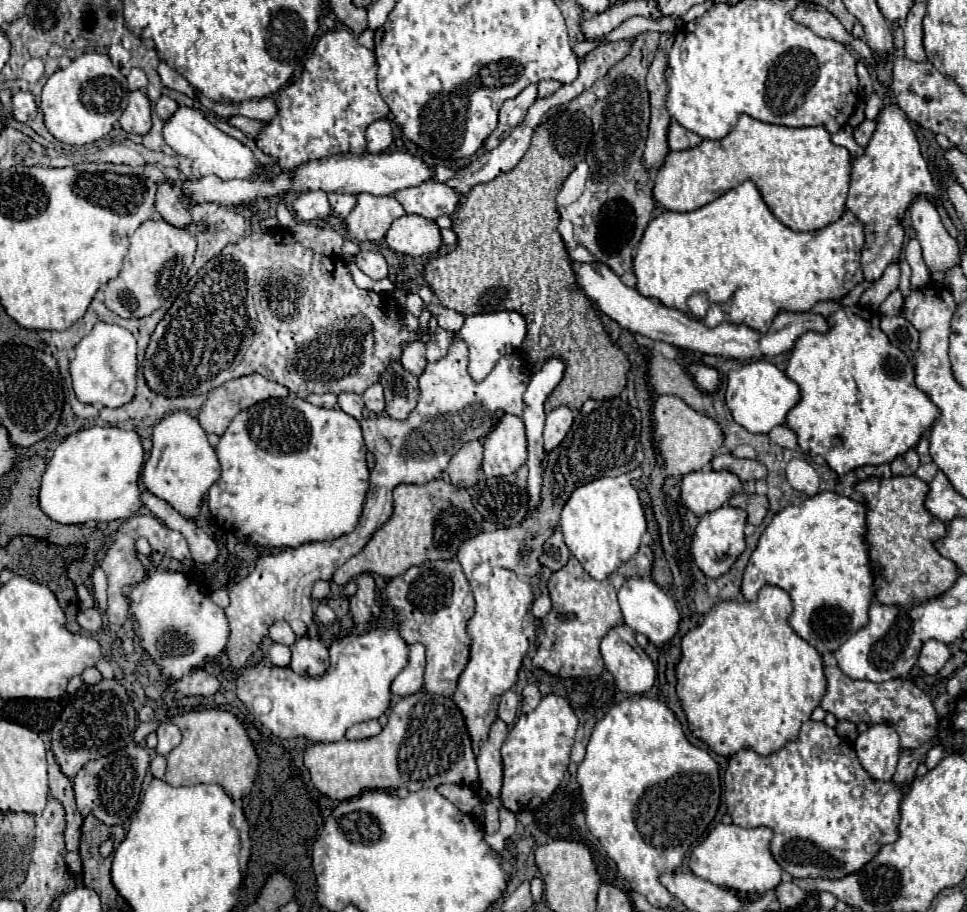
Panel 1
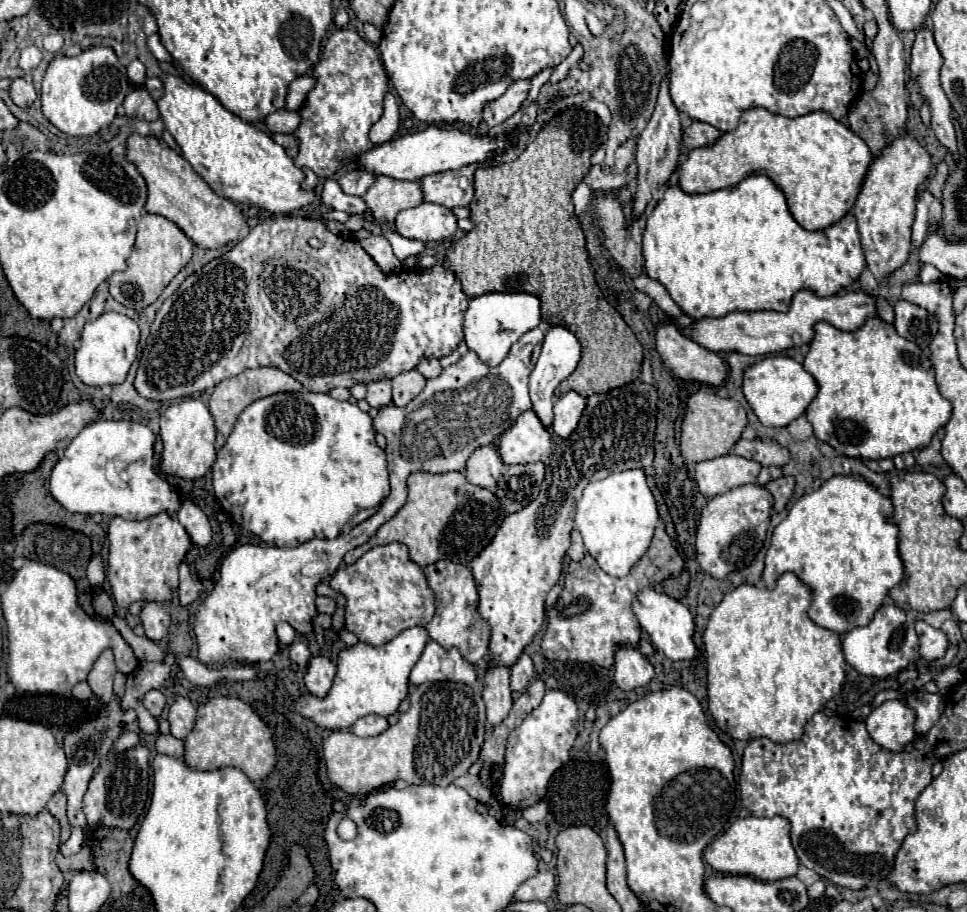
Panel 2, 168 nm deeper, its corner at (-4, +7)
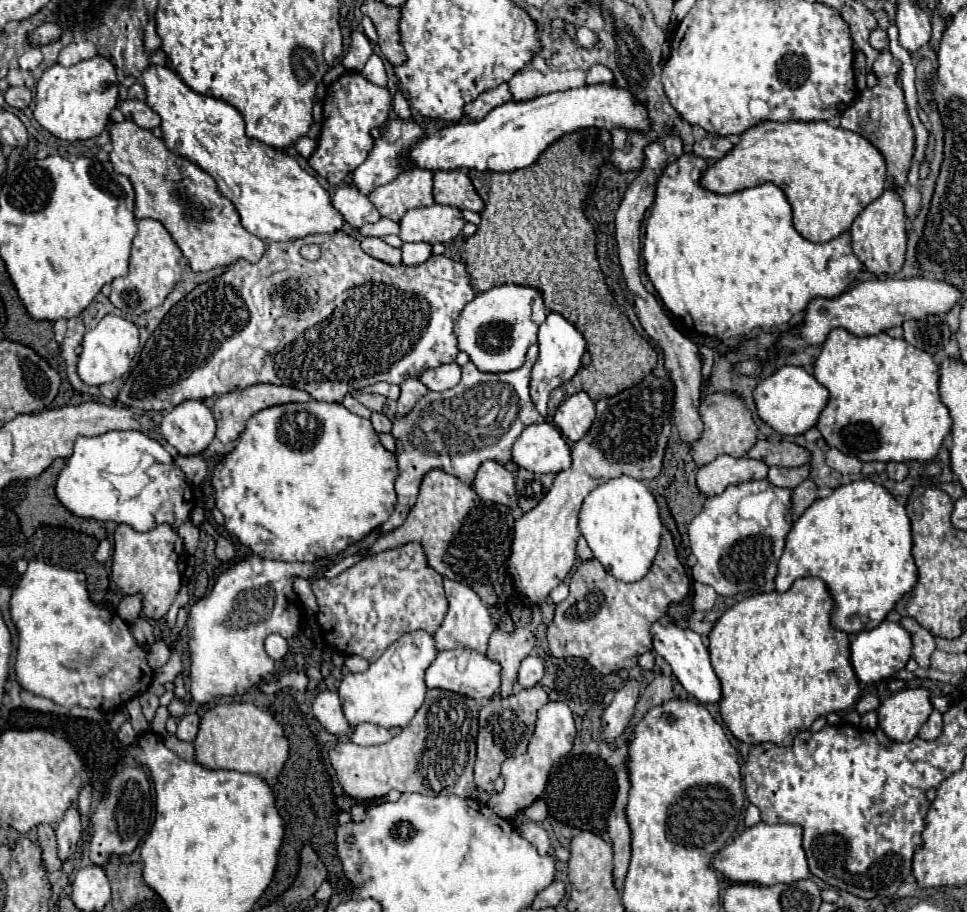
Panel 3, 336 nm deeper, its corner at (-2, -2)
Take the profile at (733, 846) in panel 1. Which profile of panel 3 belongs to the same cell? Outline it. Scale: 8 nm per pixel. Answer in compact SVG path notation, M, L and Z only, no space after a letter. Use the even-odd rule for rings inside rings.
M758 823L744 829L732 843L722 847L712 861L712 867L736 883L796 883L810 877L806 855L802 849L802 827L800 825L766 825Z

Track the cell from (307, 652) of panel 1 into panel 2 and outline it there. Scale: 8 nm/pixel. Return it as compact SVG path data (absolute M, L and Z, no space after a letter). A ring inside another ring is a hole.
M314 656L310 660L304 682L306 682L306 688L310 690L310 694L324 698L328 694L328 690L332 688L334 676L336 676L336 664L324 656Z

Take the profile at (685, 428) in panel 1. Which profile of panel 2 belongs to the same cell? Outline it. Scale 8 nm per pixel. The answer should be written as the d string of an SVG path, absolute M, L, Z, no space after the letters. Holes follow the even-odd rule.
M710 392L692 394L688 398L686 418L682 424L682 438L680 438L682 458L686 462L702 462L702 460L710 460L710 458L728 454L732 446L740 440L746 424L748 424L746 410L742 408L740 402L732 398L720 398Z

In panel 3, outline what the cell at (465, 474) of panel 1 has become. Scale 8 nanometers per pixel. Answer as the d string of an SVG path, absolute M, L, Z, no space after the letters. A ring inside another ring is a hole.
M486 461L478 467L474 479L474 491L480 499L502 503L514 511L518 511L516 503L516 489L514 489L514 475L500 463Z

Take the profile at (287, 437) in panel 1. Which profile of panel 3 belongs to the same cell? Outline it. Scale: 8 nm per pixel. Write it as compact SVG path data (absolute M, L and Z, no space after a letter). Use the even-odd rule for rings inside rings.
M310 399L308 403L286 403L286 405L274 405L268 409L262 409L254 413L242 435L238 437L238 443L234 451L222 459L212 473L212 487L214 487L214 497L216 497L216 507L222 511L226 519L226 529L234 533L244 545L248 545L256 555L264 559L278 559L278 561L316 561L320 557L334 557L340 555L344 549L350 545L358 543L362 537L366 537L372 529L382 525L390 513L394 511L396 503L396 493L394 493L394 479L396 479L396 459L394 453L386 451L382 443L378 441L376 431L372 429L370 419L362 419L354 413L350 413L342 403L320 403Z

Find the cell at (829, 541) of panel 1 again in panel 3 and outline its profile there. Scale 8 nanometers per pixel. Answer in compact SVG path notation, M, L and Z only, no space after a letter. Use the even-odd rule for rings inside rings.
M862 479L848 485L840 485L832 491L832 495L816 499L792 525L786 537L784 553L778 561L778 575L774 579L774 585L778 593L784 593L790 589L794 579L806 577L806 573L810 577L822 579L834 599L834 609L830 615L832 627L848 635L856 635L860 631L878 627L878 623L886 619L888 611L892 611L894 603L914 587L916 565L910 551L912 535L906 509L896 503L896 499L882 485Z

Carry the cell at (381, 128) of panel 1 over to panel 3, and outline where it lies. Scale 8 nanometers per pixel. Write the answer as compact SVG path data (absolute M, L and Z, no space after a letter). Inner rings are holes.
M372 55L368 59L366 67L362 69L362 75L378 87L386 87L386 69L384 69L384 61L378 55Z

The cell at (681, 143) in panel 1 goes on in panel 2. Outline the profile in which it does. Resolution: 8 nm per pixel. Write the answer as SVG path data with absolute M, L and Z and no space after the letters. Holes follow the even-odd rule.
M692 122L686 130L684 130L684 146L688 150L694 148L702 148L702 146L712 146L718 138L720 138L720 130L716 130L710 124L704 122Z

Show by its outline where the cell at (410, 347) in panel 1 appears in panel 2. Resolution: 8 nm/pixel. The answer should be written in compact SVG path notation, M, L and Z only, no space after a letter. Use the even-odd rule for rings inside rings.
M430 358L430 360L420 362L416 370L418 370L422 376L426 376L426 378L436 378L436 376L442 372L442 366L438 368L438 360L436 360L436 358Z

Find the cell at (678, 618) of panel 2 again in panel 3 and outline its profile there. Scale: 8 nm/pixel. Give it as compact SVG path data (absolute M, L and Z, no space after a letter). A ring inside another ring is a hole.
M654 621L650 627L654 651L670 663L674 677L682 683L682 687L694 695L700 703L718 703L720 701L720 681L710 665L708 649L702 643L702 637L690 629L682 629L670 621Z

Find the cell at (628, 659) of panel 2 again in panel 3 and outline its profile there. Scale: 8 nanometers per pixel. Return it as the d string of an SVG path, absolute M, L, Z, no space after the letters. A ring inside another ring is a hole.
M628 679L624 683L624 687L614 693L612 703L602 713L602 727L604 727L606 741L612 743L618 735L624 733L624 729L634 713L634 705L638 701L638 691L640 691L640 683L636 679Z

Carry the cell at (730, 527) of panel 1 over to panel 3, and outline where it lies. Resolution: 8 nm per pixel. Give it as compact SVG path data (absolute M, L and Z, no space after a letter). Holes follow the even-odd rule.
M748 481L740 485L730 485L724 493L708 497L702 511L688 525L688 537L694 557L700 567L692 569L694 581L710 585L718 595L736 595L762 587L776 577L776 565L784 549L784 539L792 527L790 521L790 489L782 489L782 495L768 481ZM782 501L782 509L776 505ZM788 515L788 521L786 521Z

